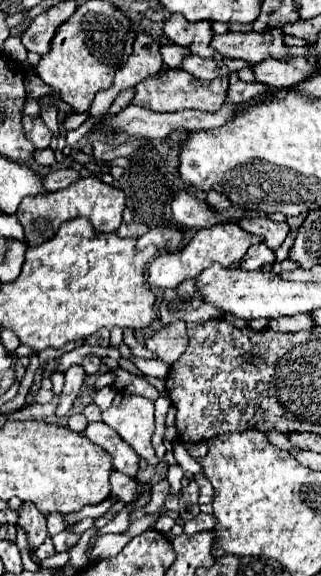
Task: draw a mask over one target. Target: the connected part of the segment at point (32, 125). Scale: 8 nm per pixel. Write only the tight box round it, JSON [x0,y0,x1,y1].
[23,117,51,149]

